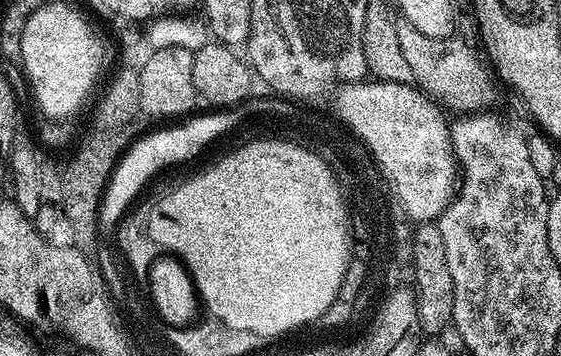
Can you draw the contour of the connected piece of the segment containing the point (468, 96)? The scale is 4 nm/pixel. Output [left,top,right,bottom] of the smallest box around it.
[397,21,497,116]

